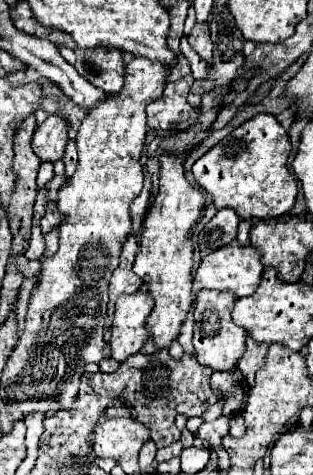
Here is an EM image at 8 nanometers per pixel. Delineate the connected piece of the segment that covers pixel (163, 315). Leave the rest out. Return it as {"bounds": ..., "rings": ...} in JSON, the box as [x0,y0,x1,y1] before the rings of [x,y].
{"bounds":[133,156,205,350],"rings":[[[161,156],[159,194],[145,216],[139,254],[133,264],[133,272],[147,284],[149,294],[155,300],[155,308],[149,314],[145,328],[151,332],[157,350],[169,348],[171,342],[177,340],[177,336],[181,334],[183,320],[187,318],[187,312],[193,308],[193,294],[191,294],[193,242],[189,232],[205,208],[205,198],[203,194],[199,194],[197,188],[193,188],[185,180],[183,162],[185,158]]]}

